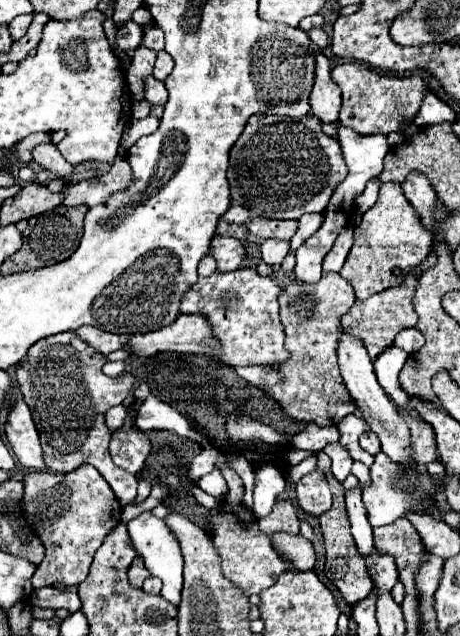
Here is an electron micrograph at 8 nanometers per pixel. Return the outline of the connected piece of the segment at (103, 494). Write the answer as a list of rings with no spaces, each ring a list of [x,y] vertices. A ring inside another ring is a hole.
[[[80,465],[78,469],[74,469],[66,475],[62,475],[62,473],[58,475],[58,473],[50,473],[50,471],[28,473],[24,477],[24,489],[26,489],[26,493],[24,493],[26,519],[46,547],[46,557],[38,565],[38,569],[32,577],[32,587],[42,589],[42,587],[52,587],[54,583],[60,583],[62,587],[74,587],[74,585],[82,583],[84,577],[88,577],[88,569],[90,569],[96,549],[102,545],[104,537],[120,523],[122,505],[114,497],[110,485],[106,485],[106,479],[92,465]]]

